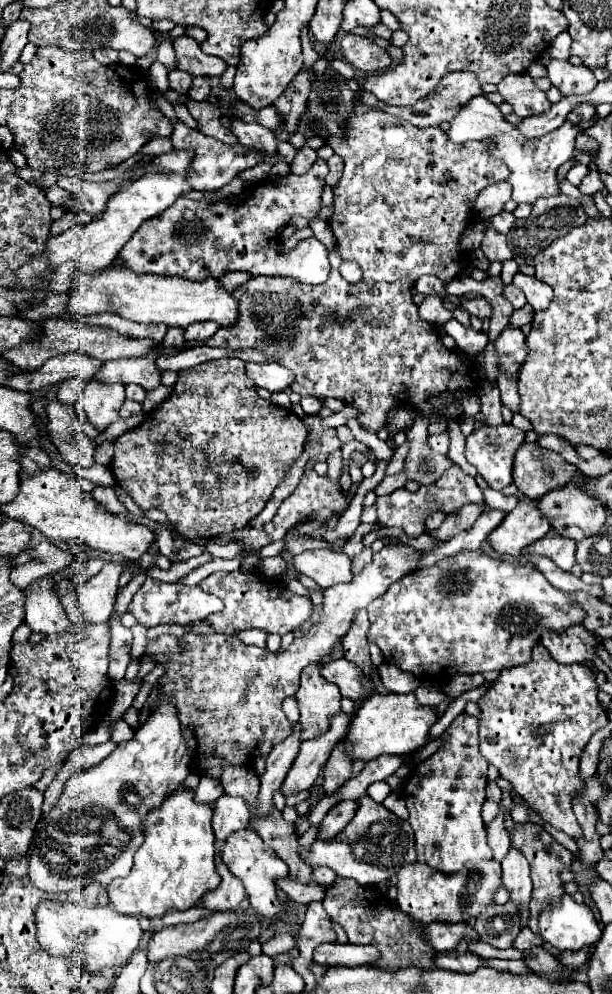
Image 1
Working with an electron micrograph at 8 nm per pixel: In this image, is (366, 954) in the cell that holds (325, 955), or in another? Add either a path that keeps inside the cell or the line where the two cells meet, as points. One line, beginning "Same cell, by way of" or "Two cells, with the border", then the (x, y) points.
Same cell, by way of (345, 955)

